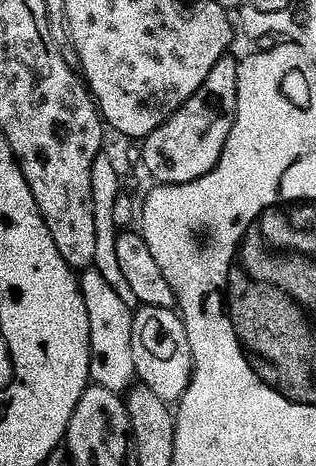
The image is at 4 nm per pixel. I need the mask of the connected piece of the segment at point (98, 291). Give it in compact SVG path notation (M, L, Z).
M89 268L80 274L82 297L89 314L92 382L114 393L126 392L136 378L132 339L134 310L121 299L97 268Z

